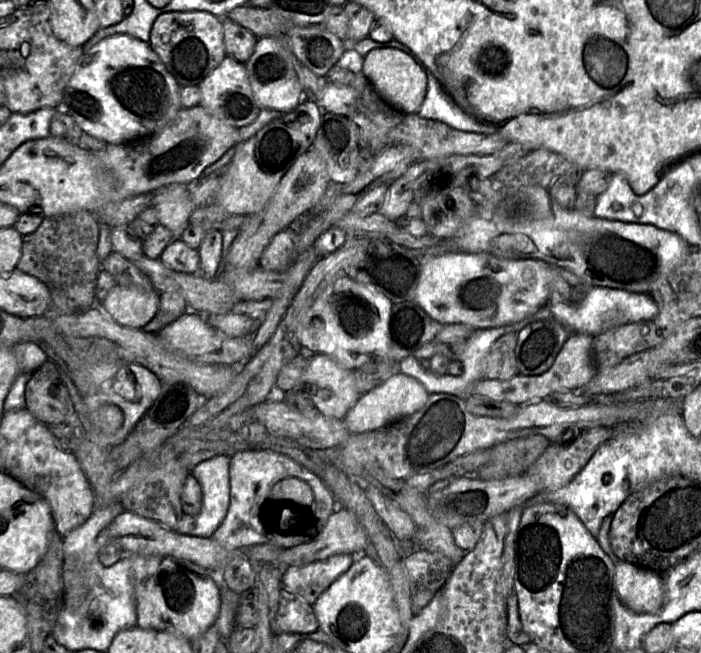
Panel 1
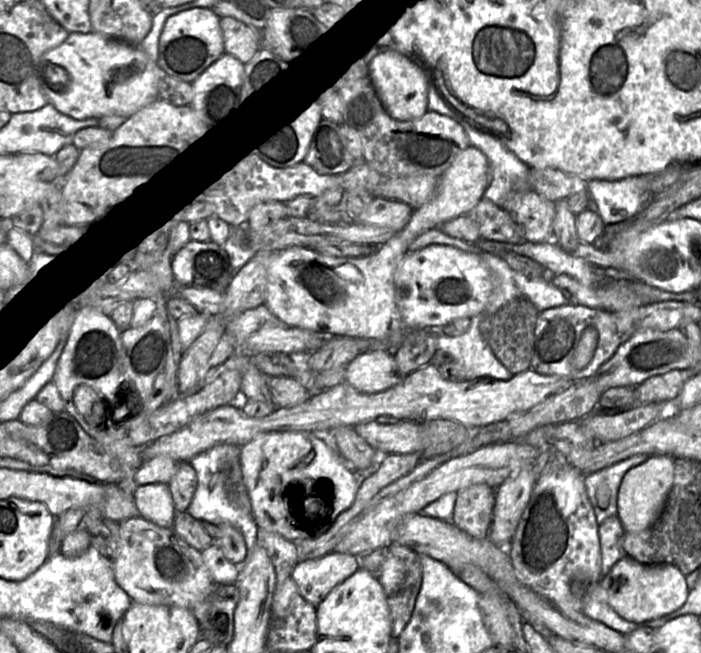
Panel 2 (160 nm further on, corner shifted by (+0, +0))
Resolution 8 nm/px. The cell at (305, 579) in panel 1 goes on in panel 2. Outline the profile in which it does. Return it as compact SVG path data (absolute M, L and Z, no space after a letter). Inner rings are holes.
M332 552L306 561L298 561L290 577L301 596L315 608L331 590L360 568L360 558L349 553Z

